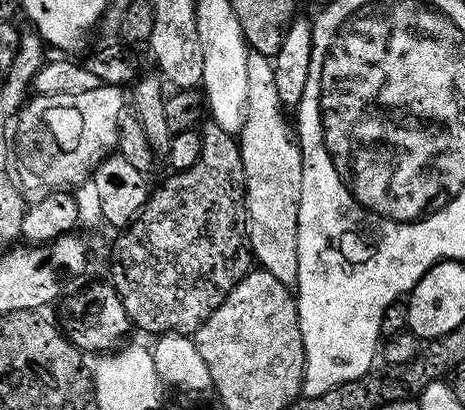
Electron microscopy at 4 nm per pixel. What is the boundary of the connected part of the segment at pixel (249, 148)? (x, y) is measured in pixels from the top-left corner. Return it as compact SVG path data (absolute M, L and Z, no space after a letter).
M248 53L247 79L249 79L249 100L247 112L243 115L243 127L239 129L237 141L243 165L243 187L247 205L247 242L251 245L254 261L262 269L281 280L288 288L299 281L297 276L297 232L299 231L299 205L301 204L301 172L303 157L299 151L292 123L283 113L283 101L277 96L275 68L272 59L266 54Z

